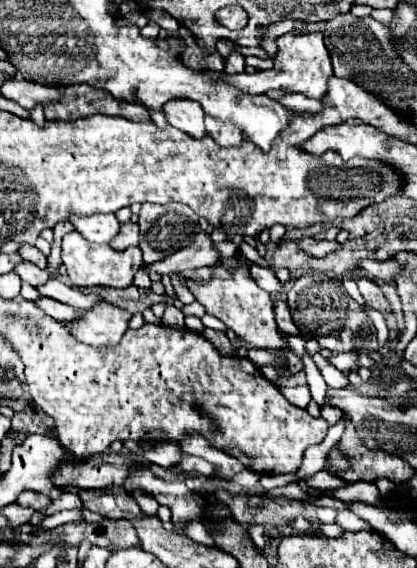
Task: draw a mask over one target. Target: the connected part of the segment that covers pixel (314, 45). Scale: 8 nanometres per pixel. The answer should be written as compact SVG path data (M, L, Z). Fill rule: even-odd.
M320 32L314 34L284 34L276 38L278 52L274 56L274 68L257 71L254 74L246 72L230 76L230 80L244 82L252 90L252 94L266 94L268 90L286 90L286 92L300 92L306 98L322 98L326 94L326 84L328 78L334 74L332 72L332 62L330 54L324 46L324 38Z

